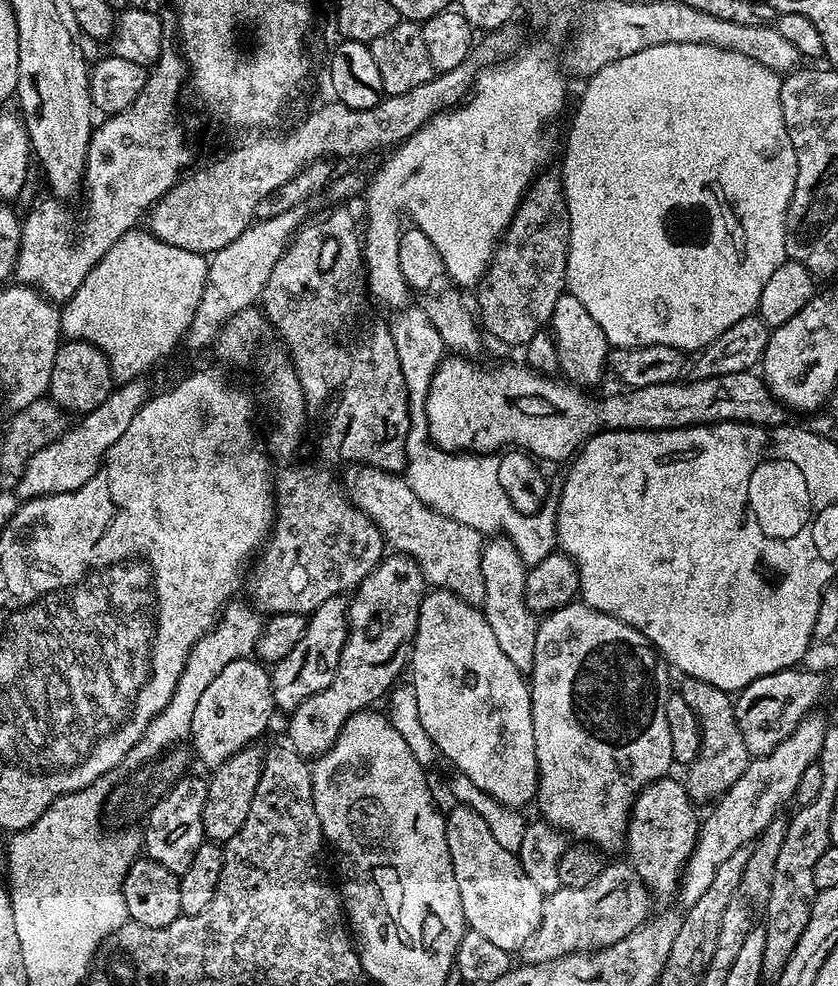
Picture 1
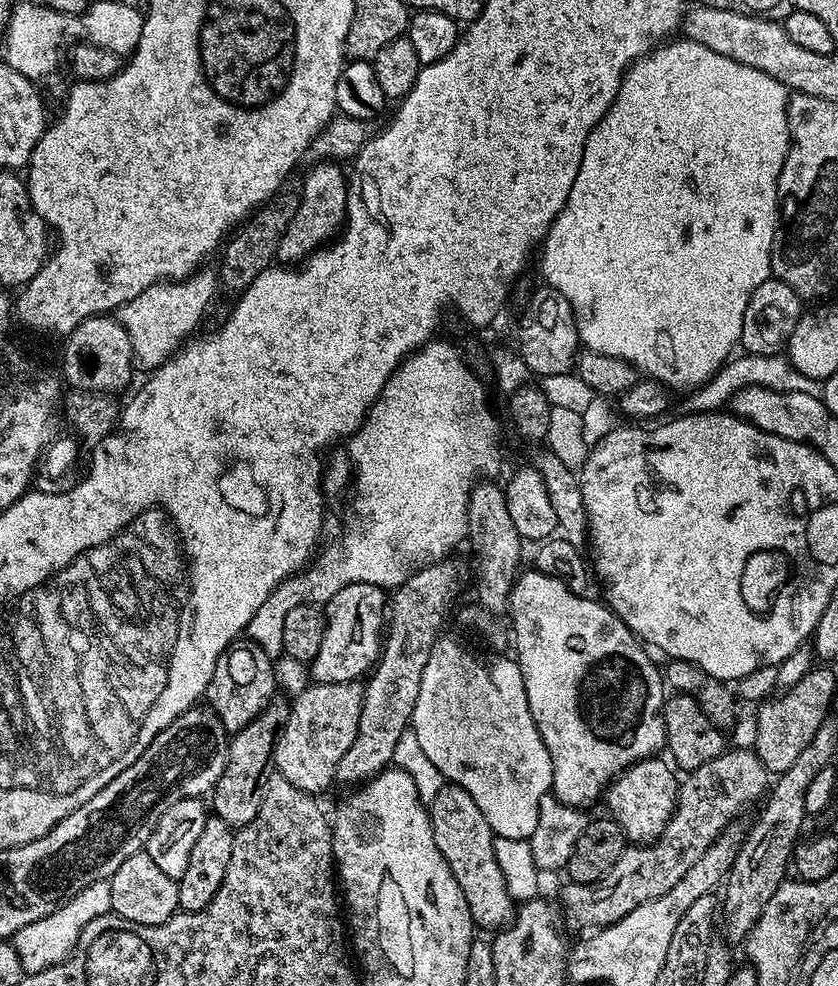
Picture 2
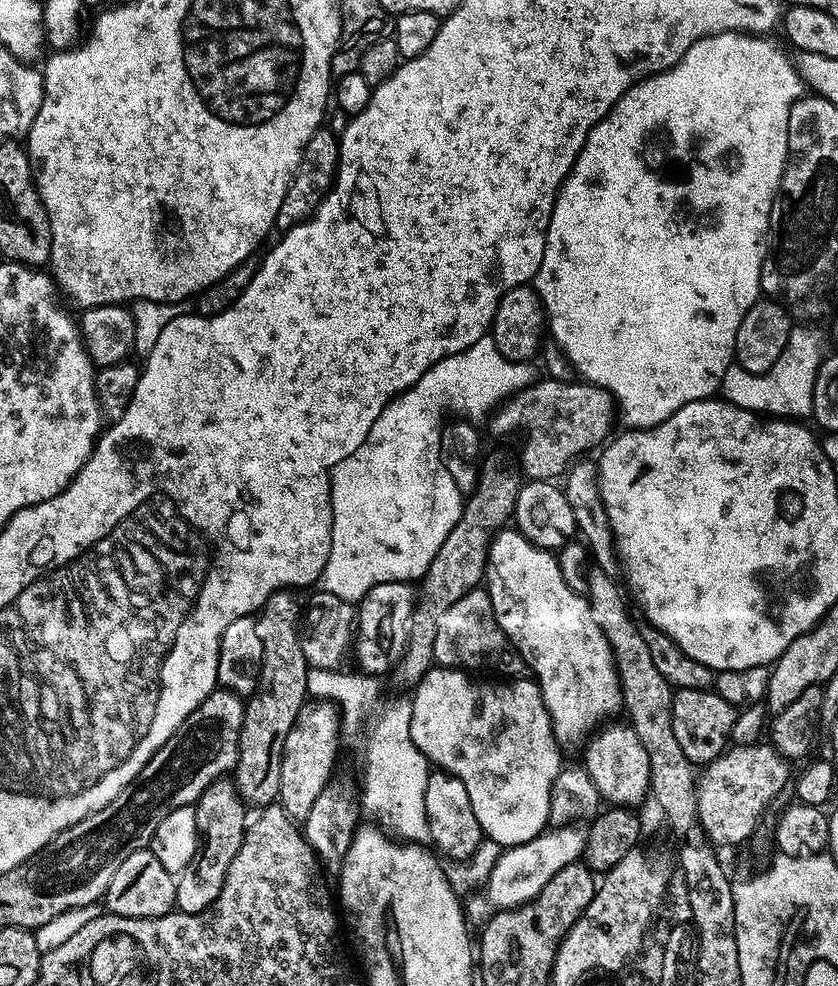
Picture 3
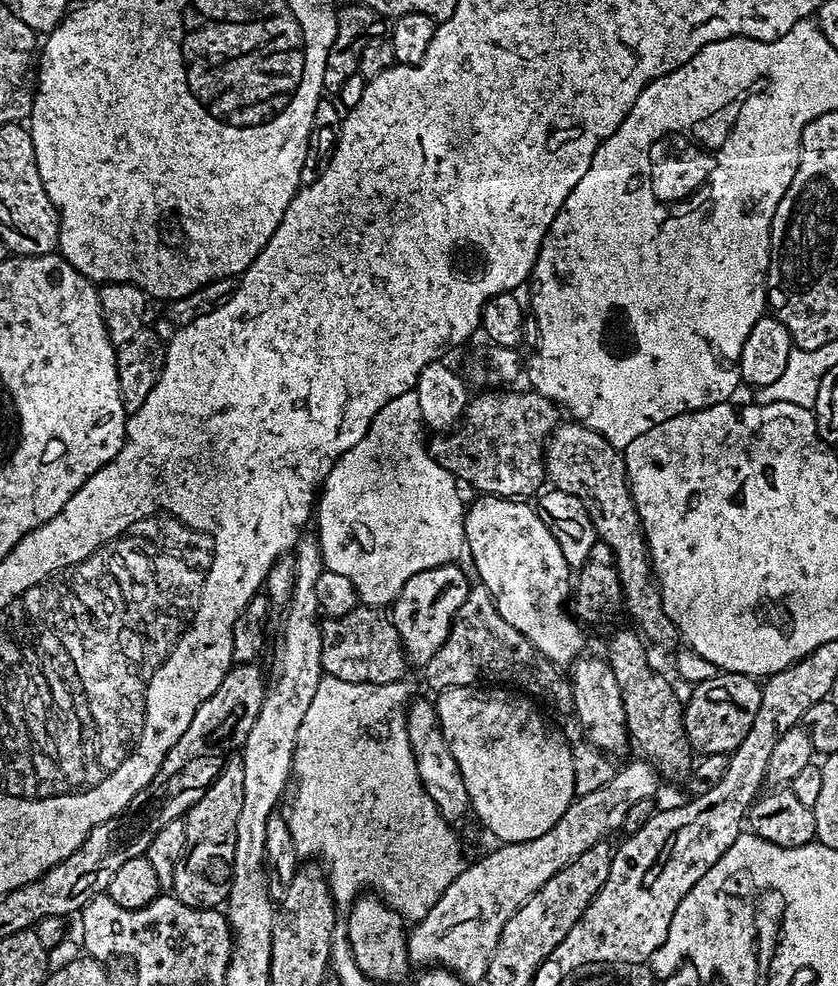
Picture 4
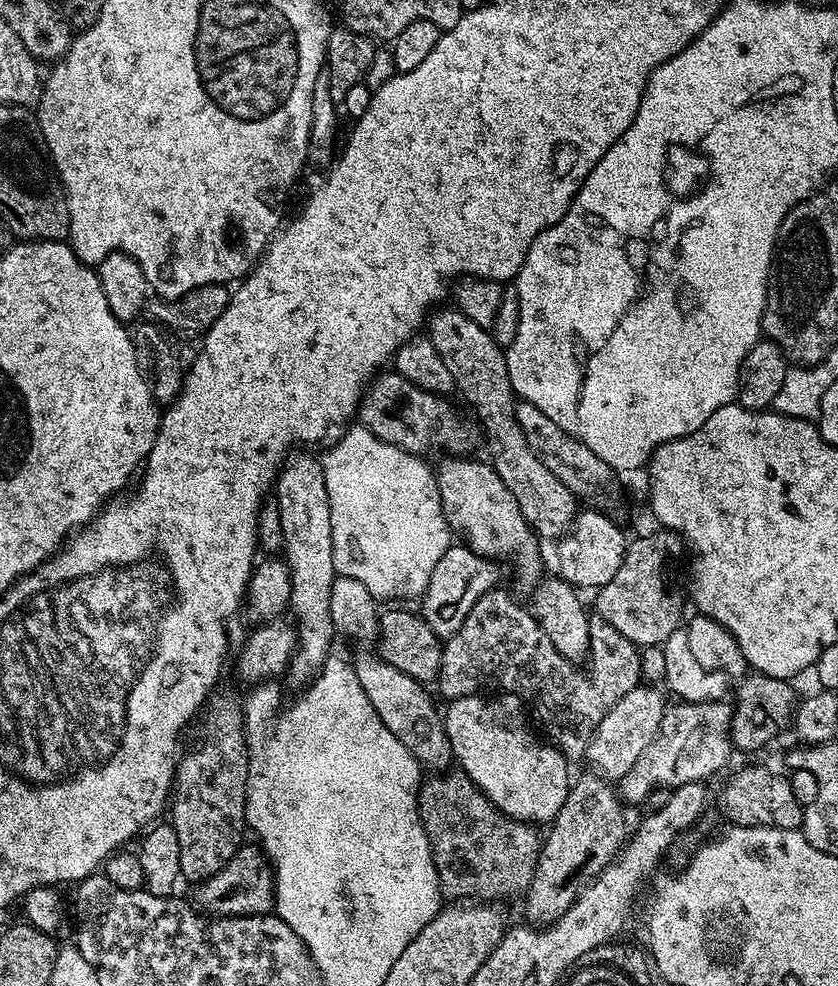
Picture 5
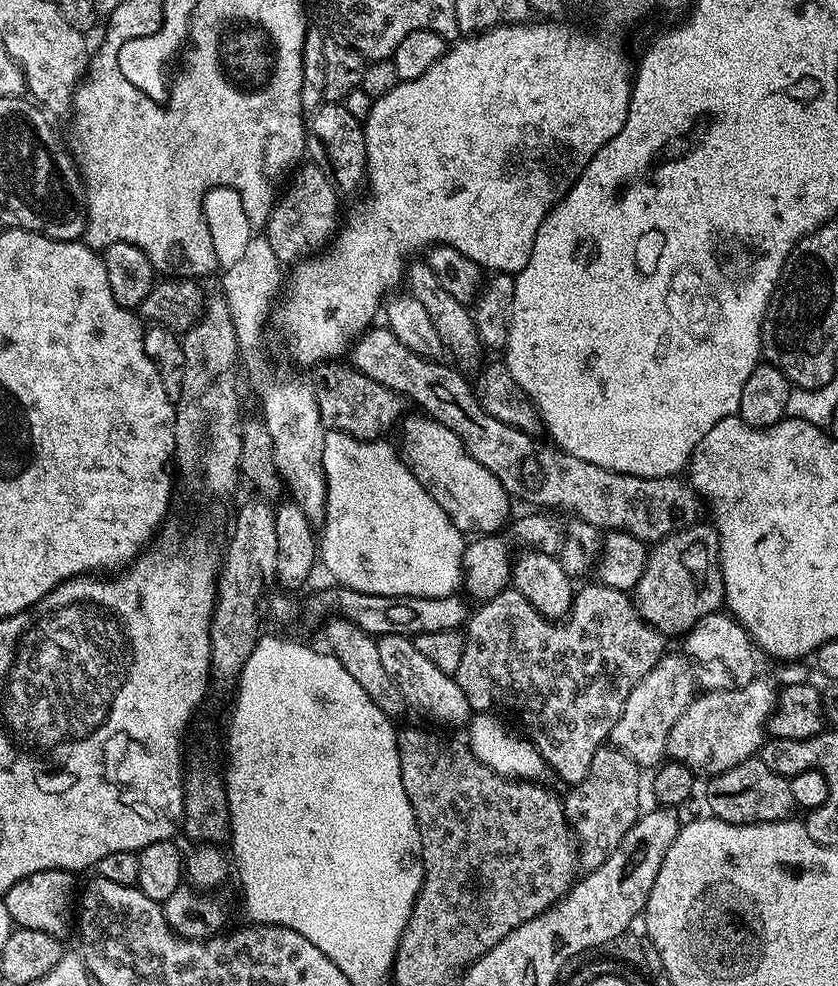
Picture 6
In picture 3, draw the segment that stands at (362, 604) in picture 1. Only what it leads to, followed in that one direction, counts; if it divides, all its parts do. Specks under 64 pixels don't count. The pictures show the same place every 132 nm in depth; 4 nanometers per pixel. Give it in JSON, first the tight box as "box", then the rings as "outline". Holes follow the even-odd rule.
{"box":[278,699,342,822],"outline":[[[313,699],[302,706],[290,734],[286,734],[286,746],[280,763],[280,795],[278,803],[292,820],[303,822],[310,814],[310,806],[318,794],[333,779],[332,767],[336,764],[336,751],[342,737],[342,717],[339,707],[331,700]]]}

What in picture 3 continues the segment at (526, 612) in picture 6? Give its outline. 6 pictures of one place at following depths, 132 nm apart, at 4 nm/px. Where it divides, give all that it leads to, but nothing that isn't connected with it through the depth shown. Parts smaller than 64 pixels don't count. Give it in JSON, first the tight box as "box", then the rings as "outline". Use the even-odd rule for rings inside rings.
{"box":[434,586,526,678],"outline":[[[481,586],[462,594],[442,618],[438,618],[438,634],[434,638],[434,661],[441,668],[459,668],[468,674],[497,672],[500,678],[520,678],[526,665],[508,635],[498,626],[494,606],[487,587]]]}

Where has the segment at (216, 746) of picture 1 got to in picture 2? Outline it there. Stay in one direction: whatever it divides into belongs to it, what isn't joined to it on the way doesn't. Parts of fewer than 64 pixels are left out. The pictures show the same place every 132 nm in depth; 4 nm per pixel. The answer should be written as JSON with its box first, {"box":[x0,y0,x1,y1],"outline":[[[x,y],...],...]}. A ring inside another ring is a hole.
{"box":[206,638,277,734],"outline":[[[240,638],[229,643],[221,652],[214,666],[214,674],[208,683],[206,704],[215,710],[222,726],[231,734],[242,730],[242,726],[258,718],[260,711],[272,701],[277,692],[273,657],[268,656],[260,644],[255,644],[247,638]]]}

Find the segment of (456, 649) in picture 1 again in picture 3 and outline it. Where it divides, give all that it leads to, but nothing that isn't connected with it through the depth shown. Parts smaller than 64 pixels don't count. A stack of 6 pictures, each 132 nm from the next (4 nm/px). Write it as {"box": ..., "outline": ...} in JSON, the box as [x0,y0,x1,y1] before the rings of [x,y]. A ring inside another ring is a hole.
{"box":[410,666,562,849],"outline":[[[433,666],[428,669],[420,683],[415,685],[414,694],[411,693],[412,717],[410,718],[410,736],[414,738],[414,744],[418,750],[428,759],[429,765],[456,776],[466,786],[466,794],[470,794],[470,806],[474,806],[474,818],[478,818],[478,826],[484,832],[487,839],[500,844],[501,849],[513,848],[522,842],[530,842],[535,836],[549,827],[550,821],[550,790],[554,786],[554,778],[558,778],[562,761],[560,761],[559,743],[554,742],[556,734],[550,714],[546,710],[546,702],[540,693],[540,685],[532,678],[516,678],[511,682],[500,682],[497,688],[480,688],[479,679],[465,676],[459,668],[441,668]]]}

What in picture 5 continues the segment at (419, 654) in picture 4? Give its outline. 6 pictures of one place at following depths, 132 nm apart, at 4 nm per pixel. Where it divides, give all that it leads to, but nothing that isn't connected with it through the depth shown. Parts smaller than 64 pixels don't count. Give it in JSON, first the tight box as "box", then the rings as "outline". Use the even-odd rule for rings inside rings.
{"box":[422,546,500,642],"outline":[[[450,546],[446,554],[434,568],[434,574],[430,578],[428,588],[424,591],[422,603],[422,615],[425,622],[434,630],[434,634],[442,642],[450,639],[466,622],[466,614],[474,610],[474,604],[482,594],[486,594],[491,588],[497,587],[500,581],[500,568],[495,559],[485,558],[470,551],[467,546]]]}

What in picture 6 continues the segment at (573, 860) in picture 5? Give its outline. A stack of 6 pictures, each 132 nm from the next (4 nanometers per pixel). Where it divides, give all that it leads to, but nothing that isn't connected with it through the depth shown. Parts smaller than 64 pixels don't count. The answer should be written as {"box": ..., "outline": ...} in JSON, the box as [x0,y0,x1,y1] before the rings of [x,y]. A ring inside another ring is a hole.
{"box":[563,746,641,873],"outline":[[[605,746],[594,754],[590,774],[569,791],[572,793],[568,797],[563,797],[564,813],[568,815],[578,849],[578,864],[585,873],[602,866],[618,850],[618,842],[626,838],[630,826],[640,819],[640,776],[641,769],[625,752]]]}

